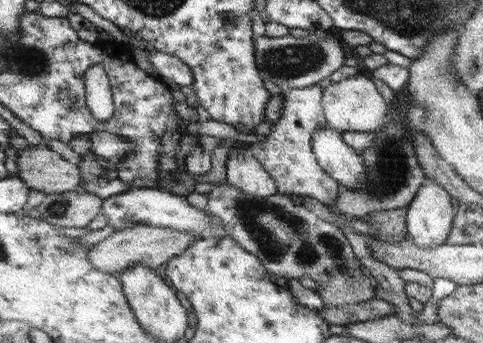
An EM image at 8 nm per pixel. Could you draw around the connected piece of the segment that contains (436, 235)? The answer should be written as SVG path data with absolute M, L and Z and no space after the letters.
M427 179L408 205L407 231L422 248L447 244L453 232L456 209L452 197L439 182Z

